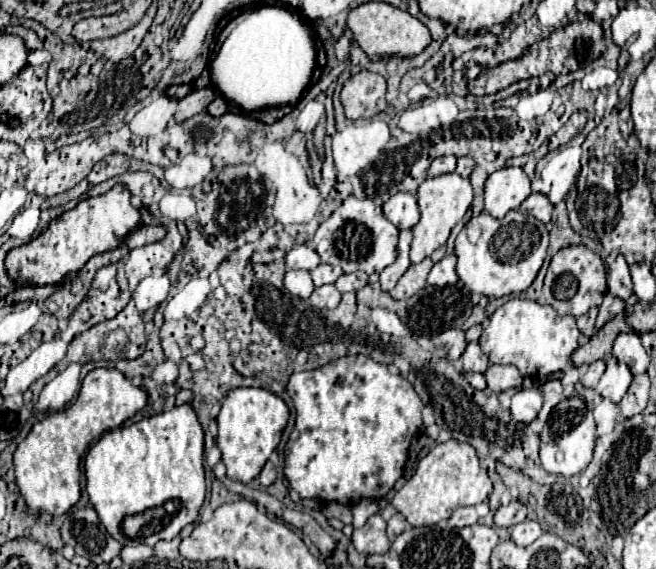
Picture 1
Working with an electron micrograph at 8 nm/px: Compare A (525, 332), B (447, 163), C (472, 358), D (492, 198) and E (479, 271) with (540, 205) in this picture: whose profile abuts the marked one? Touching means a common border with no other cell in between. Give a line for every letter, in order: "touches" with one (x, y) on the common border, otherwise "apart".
A: apart
B: apart
C: apart
D: touches (524, 200)
E: touches (532, 216)

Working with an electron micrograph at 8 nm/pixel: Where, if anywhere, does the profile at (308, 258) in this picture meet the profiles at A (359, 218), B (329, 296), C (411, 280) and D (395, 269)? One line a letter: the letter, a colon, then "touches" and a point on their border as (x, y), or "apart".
A: touches (316, 251)
B: apart
C: apart
D: apart

